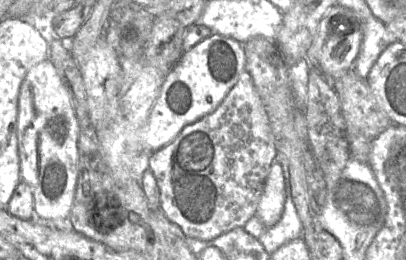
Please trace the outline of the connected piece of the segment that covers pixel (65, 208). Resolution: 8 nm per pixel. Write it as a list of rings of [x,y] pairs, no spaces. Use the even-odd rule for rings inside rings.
[[[49,58],[43,60],[37,65],[33,66],[26,74],[24,80],[21,83],[18,97],[18,108],[17,108],[17,145],[18,145],[18,155],[19,155],[19,171],[21,180],[27,183],[33,194],[33,210],[34,218],[40,221],[51,221],[51,220],[66,220],[69,217],[69,213],[73,204],[78,170],[79,170],[79,148],[78,148],[78,136],[80,131],[80,125],[77,117],[74,113],[70,96],[67,89],[65,88],[59,73],[52,64]]]

